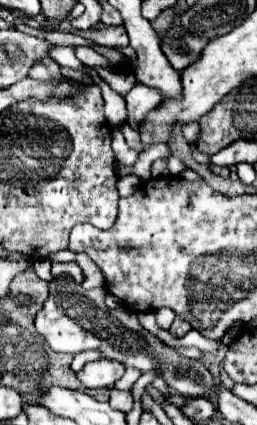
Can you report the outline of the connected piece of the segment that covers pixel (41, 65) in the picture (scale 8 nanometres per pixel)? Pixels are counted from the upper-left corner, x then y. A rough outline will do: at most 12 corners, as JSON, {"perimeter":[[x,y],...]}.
{"perimeter":[[51,58],[35,62],[35,80],[59,80],[59,64]]}

